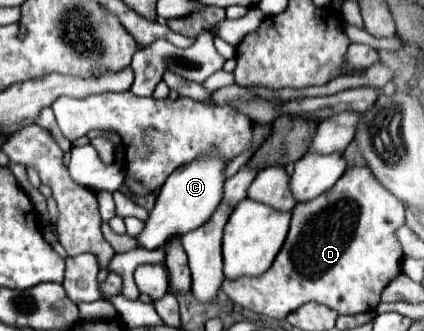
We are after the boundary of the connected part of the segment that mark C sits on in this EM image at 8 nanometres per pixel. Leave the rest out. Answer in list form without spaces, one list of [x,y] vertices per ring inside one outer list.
[[[199,158],[195,162],[189,162],[181,168],[177,168],[163,184],[163,188],[157,196],[155,208],[149,212],[149,218],[145,220],[143,232],[139,236],[135,236],[139,248],[155,250],[155,248],[167,244],[175,236],[187,234],[187,232],[203,226],[213,216],[213,210],[221,202],[223,168],[225,168],[225,162],[221,158]]]

